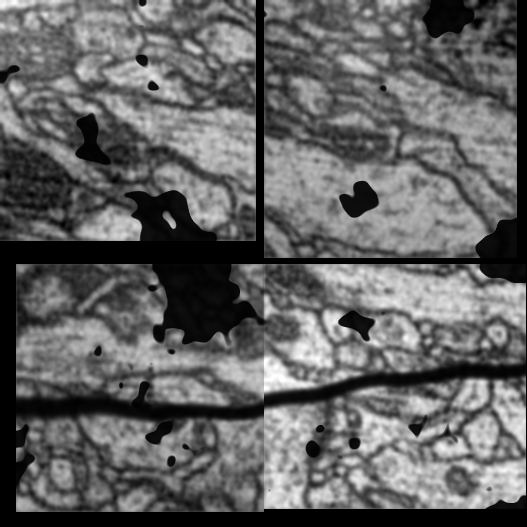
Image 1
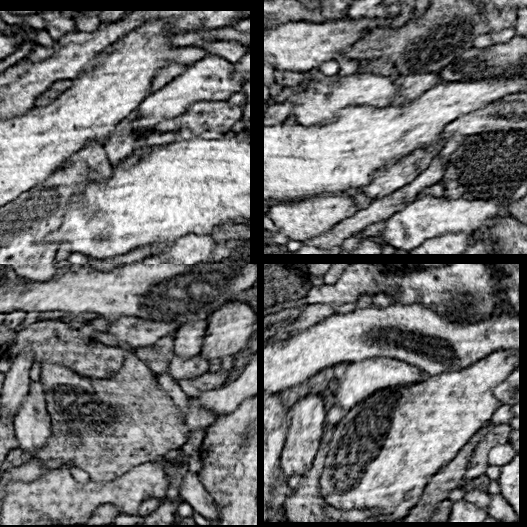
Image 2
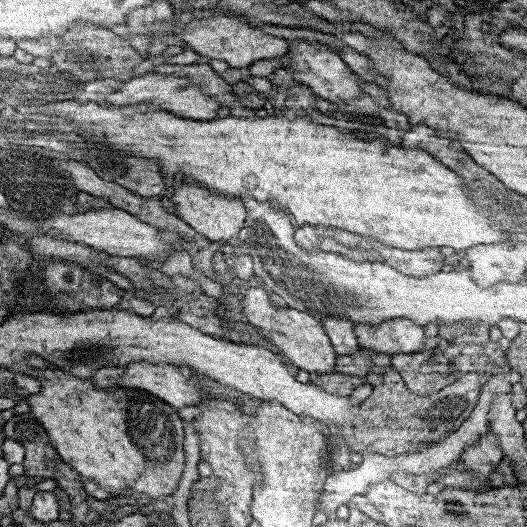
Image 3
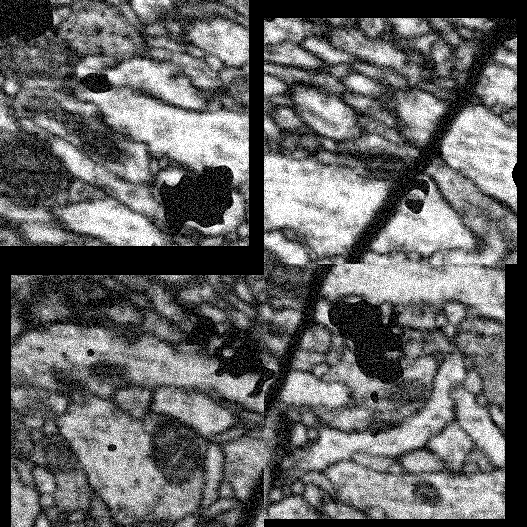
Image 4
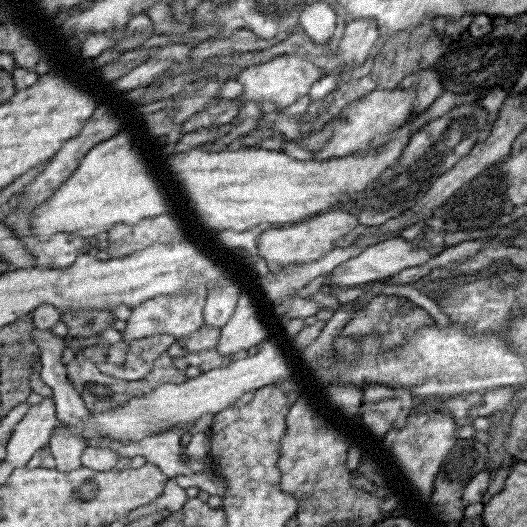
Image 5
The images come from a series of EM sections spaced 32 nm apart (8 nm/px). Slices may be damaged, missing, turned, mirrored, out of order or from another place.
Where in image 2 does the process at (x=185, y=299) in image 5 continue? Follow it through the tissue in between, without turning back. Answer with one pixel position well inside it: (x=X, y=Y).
(x=136, y=333)

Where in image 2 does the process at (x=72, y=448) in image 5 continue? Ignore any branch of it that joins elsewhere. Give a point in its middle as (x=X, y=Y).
(x=33, y=425)

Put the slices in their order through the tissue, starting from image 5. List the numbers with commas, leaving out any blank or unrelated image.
5, 1, 4, 3, 2

